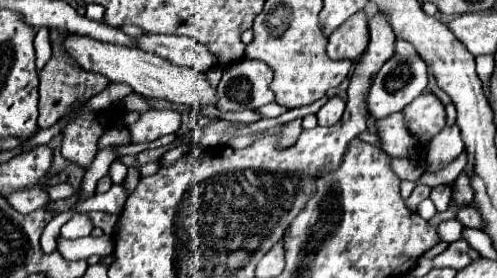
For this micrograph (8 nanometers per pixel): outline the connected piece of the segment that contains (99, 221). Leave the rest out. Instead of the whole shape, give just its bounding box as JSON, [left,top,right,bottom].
[89,211,119,235]

